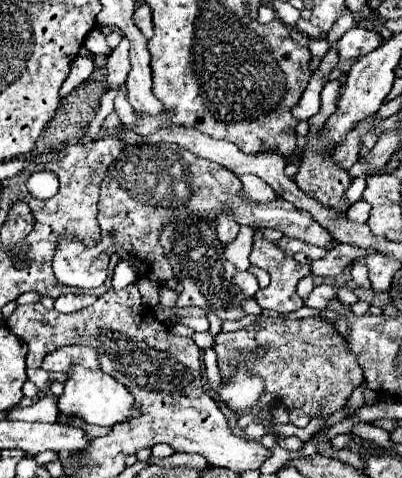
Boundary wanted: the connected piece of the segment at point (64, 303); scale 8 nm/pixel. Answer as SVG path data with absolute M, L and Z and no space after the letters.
M62 295L60 299L54 301L54 307L62 313L72 313L78 309L84 309L96 301L94 295Z

